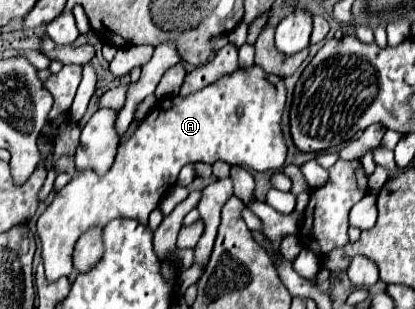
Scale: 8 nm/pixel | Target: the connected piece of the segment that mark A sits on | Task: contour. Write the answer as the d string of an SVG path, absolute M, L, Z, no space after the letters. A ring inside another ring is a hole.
M253 65L249 69L239 69L233 75L221 77L219 81L203 87L201 91L189 95L189 97L165 97L161 103L157 101L151 113L139 123L139 127L129 135L127 141L119 145L117 157L113 167L99 177L93 169L85 169L77 173L71 183L67 183L61 191L55 193L51 205L43 211L43 215L37 221L37 233L41 235L43 243L43 263L45 263L45 275L53 277L51 281L59 277L71 277L73 265L71 265L71 249L85 233L85 229L93 225L107 225L109 221L117 217L135 219L141 225L147 225L147 217L153 209L159 207L159 201L167 189L171 189L177 181L177 175L183 165L187 163L215 163L225 161L229 165L249 167L253 171L277 171L285 163L285 139L281 135L281 115L285 109L285 91L277 97L275 85L269 83L267 73ZM237 107L243 109L243 115L237 115Z

